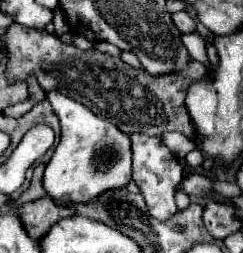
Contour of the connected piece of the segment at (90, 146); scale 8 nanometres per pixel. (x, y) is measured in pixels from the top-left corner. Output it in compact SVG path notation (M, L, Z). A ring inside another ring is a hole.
M48 92L46 100L52 104L52 110L60 120L60 142L44 170L44 188L48 196L56 198L62 206L72 206L74 202L88 202L92 196L98 196L98 192L106 192L108 188L124 188L132 176L128 136L108 120L92 114L84 104L60 96L60 92ZM100 152L106 152L108 156L102 168L98 166Z

